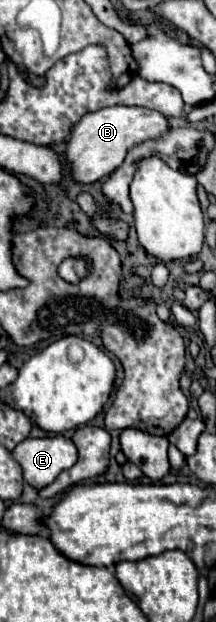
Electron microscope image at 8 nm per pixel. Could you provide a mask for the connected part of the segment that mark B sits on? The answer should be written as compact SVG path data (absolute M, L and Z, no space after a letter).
M112 105L92 113L86 113L70 133L66 141L66 163L70 165L72 179L80 185L96 183L98 179L110 175L118 169L126 157L126 151L138 145L144 139L160 137L168 131L168 119L146 107L128 107L128 105Z

